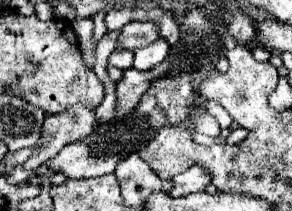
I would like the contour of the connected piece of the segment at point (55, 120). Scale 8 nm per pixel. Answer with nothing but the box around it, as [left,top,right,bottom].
[24,106,96,170]

